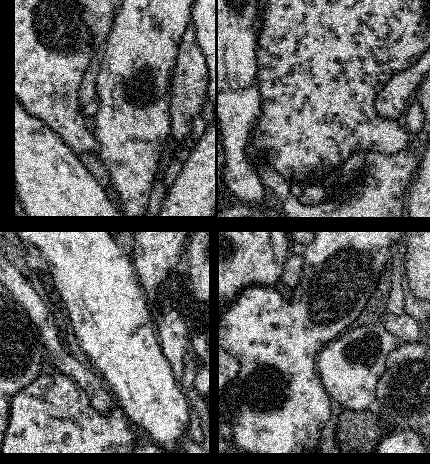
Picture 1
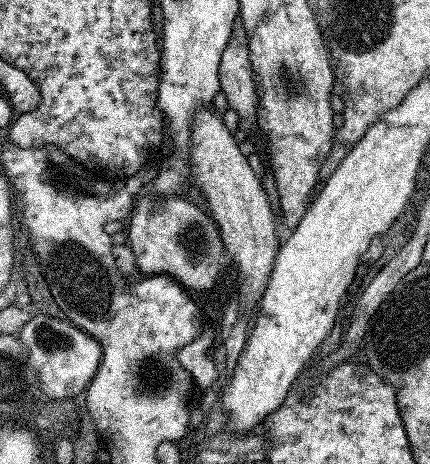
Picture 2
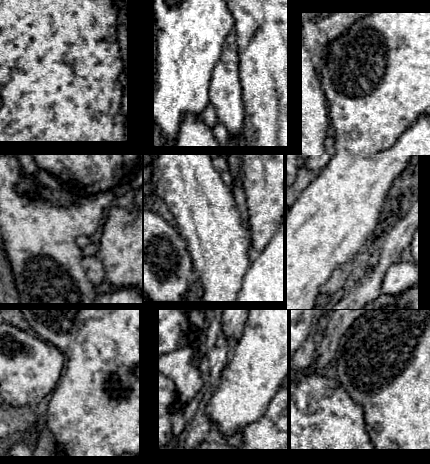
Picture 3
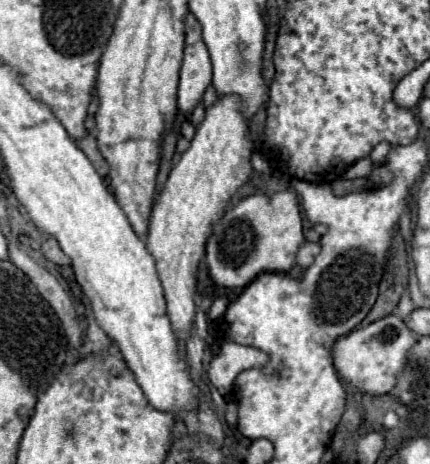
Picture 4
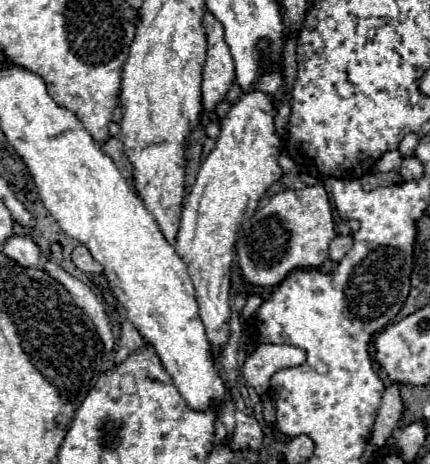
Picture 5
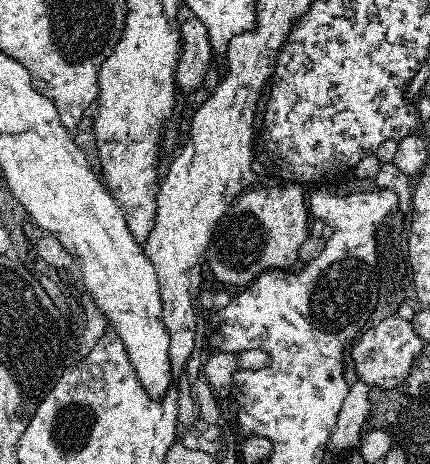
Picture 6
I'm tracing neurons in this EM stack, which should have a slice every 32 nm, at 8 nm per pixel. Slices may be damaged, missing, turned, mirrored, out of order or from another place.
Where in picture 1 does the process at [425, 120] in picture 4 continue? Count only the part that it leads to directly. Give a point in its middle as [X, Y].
[414, 116]

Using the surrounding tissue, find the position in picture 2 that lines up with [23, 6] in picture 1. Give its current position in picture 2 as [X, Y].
[405, 1]

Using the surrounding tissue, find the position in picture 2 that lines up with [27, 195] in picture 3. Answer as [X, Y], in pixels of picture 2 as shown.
[53, 185]

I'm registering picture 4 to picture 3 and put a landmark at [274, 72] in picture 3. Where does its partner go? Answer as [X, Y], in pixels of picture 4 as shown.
[147, 53]

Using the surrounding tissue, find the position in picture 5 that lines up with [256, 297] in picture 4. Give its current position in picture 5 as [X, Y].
[289, 295]

